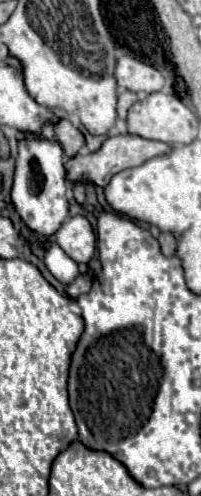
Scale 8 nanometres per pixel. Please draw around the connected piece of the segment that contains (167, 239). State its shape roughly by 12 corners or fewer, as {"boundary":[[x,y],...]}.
{"boundary":[[164,232],[158,236],[164,256],[172,256],[176,240]]}

